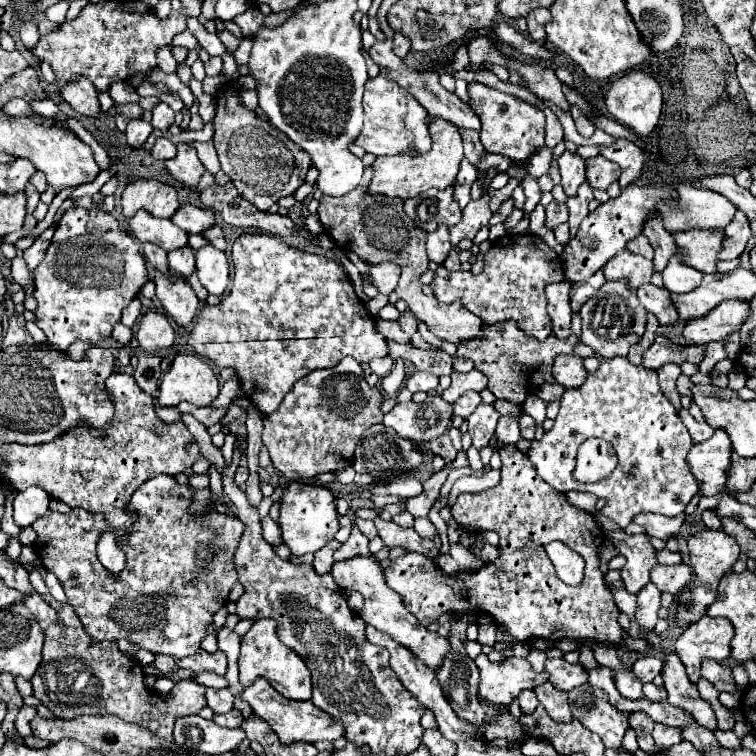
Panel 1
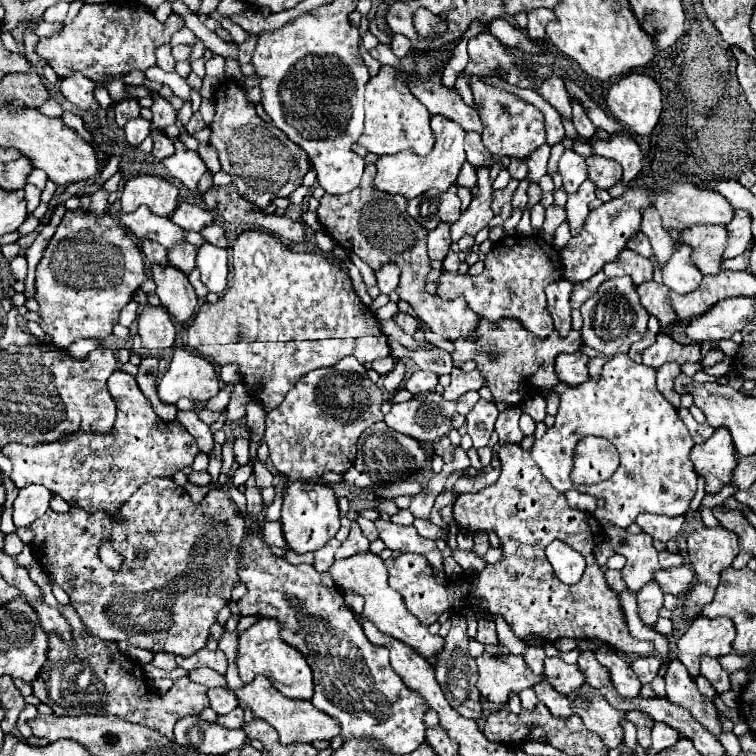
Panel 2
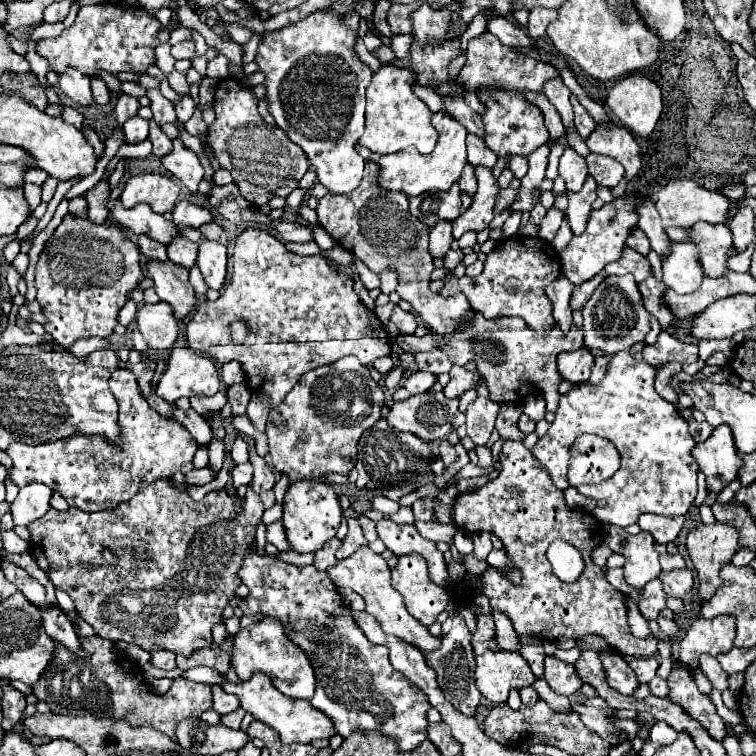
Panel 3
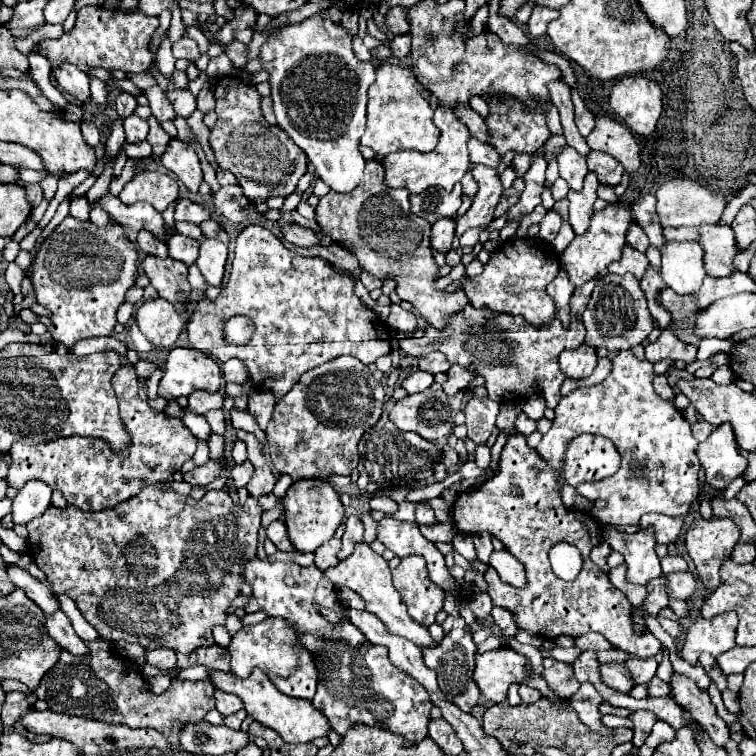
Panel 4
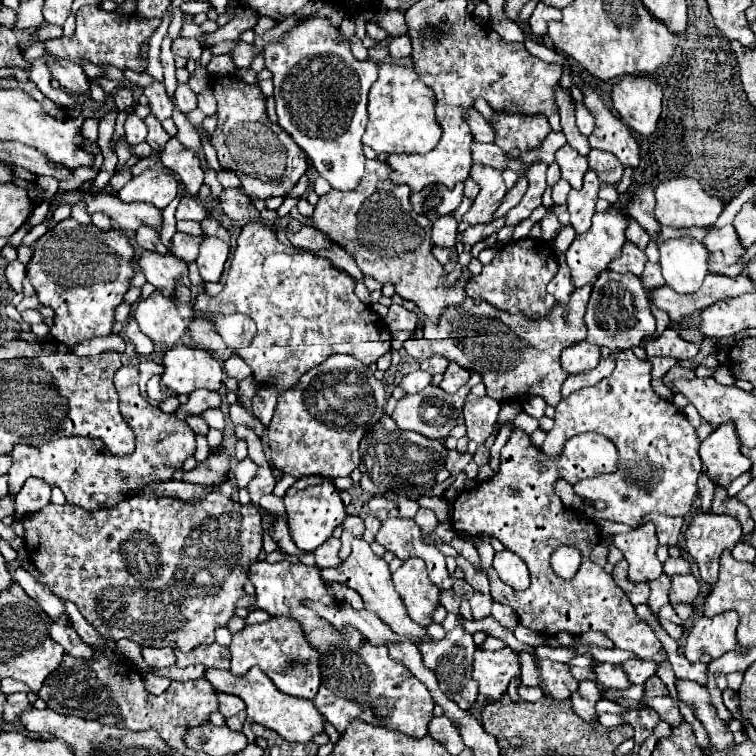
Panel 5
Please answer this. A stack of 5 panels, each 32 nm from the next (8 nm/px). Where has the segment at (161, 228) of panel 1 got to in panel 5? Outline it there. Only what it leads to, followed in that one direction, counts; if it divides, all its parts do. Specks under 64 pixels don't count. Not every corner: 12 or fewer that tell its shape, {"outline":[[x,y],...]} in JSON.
{"outline":[[76,190],[60,202],[102,210],[122,230],[150,226],[160,232],[162,212],[146,202],[126,204],[114,194],[92,196]]}

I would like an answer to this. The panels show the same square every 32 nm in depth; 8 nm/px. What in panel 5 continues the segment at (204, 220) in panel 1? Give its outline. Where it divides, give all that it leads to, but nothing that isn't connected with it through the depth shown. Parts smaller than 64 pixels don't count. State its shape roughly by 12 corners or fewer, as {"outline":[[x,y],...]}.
{"outline":[[184,196],[176,220],[202,222],[208,210],[190,196]]}

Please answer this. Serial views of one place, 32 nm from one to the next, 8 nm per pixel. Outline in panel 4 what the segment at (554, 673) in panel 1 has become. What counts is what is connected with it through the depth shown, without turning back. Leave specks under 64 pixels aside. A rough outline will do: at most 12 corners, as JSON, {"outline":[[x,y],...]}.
{"outline":[[544,658],[542,678],[560,698],[580,688],[572,666]]}

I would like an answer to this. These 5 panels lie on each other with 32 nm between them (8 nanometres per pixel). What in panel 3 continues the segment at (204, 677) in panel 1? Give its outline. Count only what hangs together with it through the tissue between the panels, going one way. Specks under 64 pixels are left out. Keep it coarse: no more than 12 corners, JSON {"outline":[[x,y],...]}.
{"outline":[[192,668],[184,672],[188,680],[220,686],[224,676],[212,668]]}

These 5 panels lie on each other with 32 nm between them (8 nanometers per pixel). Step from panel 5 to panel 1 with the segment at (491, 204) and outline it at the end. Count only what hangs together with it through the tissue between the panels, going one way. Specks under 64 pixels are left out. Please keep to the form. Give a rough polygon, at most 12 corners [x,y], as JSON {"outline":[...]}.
{"outline":[[488,194],[462,210],[462,220],[450,230],[452,246],[472,240],[488,224],[492,212]]}

